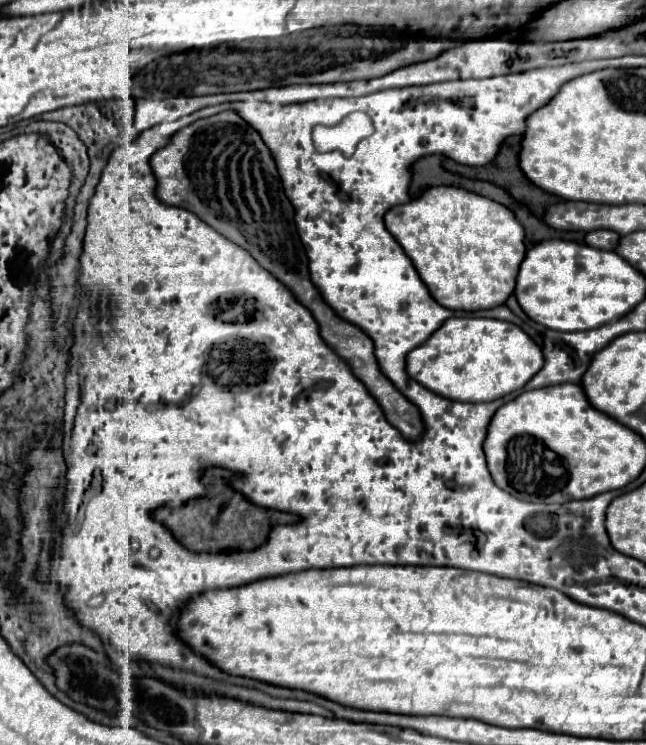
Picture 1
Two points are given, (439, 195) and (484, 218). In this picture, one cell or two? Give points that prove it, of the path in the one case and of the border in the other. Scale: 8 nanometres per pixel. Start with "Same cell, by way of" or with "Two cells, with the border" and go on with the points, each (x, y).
Same cell, by way of (455, 194)

